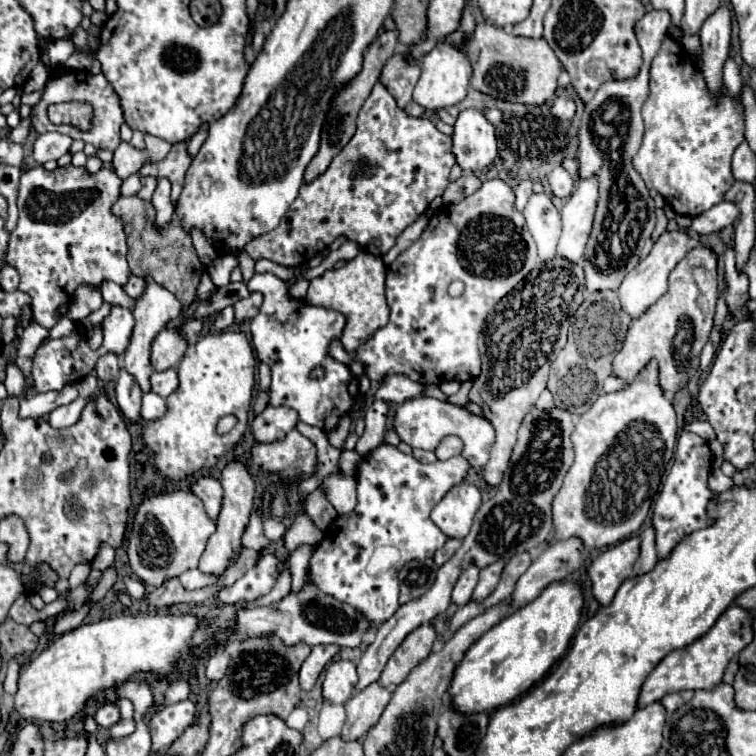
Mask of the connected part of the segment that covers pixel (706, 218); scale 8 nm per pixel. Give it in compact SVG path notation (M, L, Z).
M721 201L719 205L711 207L709 211L693 217L693 225L691 229L697 235L711 235L711 233L719 233L721 229L725 229L727 225L735 223L735 219L739 217L739 207L735 203L729 201Z

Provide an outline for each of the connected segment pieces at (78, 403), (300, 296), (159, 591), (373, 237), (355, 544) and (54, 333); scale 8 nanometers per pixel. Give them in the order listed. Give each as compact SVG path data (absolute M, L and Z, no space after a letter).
M95 377L95 383L93 383L91 387L87 387L87 385L79 385L79 383L77 383L77 389L79 389L79 397L77 397L73 403L69 403L69 405L65 405L65 407L59 407L59 409L51 411L51 415L49 415L49 423L51 423L55 429L69 427L69 425L73 425L73 423L79 421L81 409L83 409L85 403L89 401L89 395L93 395L95 389L97 389L97 377Z
M299 279L294 285L289 287L289 295L298 300L303 300L307 294L310 281Z
M177 577L166 581L156 588L153 593L145 595L147 605L156 609L181 603L203 603L209 597L213 597L213 589L211 587L203 587L203 589L197 589L197 591L185 591Z
M377 83L365 101L363 109L357 117L357 133L353 139L341 149L339 155L331 161L329 169L319 175L313 183L303 185L297 199L291 203L289 211L283 215L277 229L255 237L247 247L247 255L257 259L269 259L285 267L299 267L305 259L311 259L317 253L323 253L339 235L359 243L361 251L371 255L385 255L401 235L401 231L411 225L419 215L423 215L429 203L445 191L449 185L449 171L455 159L451 155L451 137L443 135L429 119L405 115L403 109L397 107L393 95Z
M379 445L371 455L363 457L357 467L357 507L349 517L337 517L325 531L325 539L313 551L309 561L309 577L317 583L321 591L333 595L337 601L349 603L365 619L369 619L371 629L377 629L387 621L399 607L399 581L397 573L411 559L427 559L445 545L447 537L431 521L431 509L445 497L445 493L463 481L469 471L469 461L455 455L447 461L419 463L413 455L403 455L397 447Z
M63 317L63 319L55 325L55 327L51 327L51 329L49 329L49 335L47 335L47 339L43 339L43 343L47 343L49 339L59 339L59 337L65 337L65 335L69 335L73 329L75 329L75 323L73 323L71 319Z

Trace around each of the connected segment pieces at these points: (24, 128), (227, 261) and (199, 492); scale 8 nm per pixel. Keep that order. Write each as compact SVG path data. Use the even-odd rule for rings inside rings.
M27 117L27 119L23 119L23 121L21 121L21 125L19 125L19 127L15 127L15 129L9 129L9 133L7 133L7 139L9 139L9 143L23 143L23 141L27 139L29 127L31 127L31 119Z
M221 255L213 261L213 265L209 267L211 279L217 287L223 287L229 283L229 275L233 271L233 267L237 267L237 257L235 255Z
M201 477L191 485L191 491L203 501L205 511L209 519L217 519L223 500L223 488L221 483L213 477Z

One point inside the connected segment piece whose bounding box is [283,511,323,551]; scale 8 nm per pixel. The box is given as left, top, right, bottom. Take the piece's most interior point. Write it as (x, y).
(302, 532)

